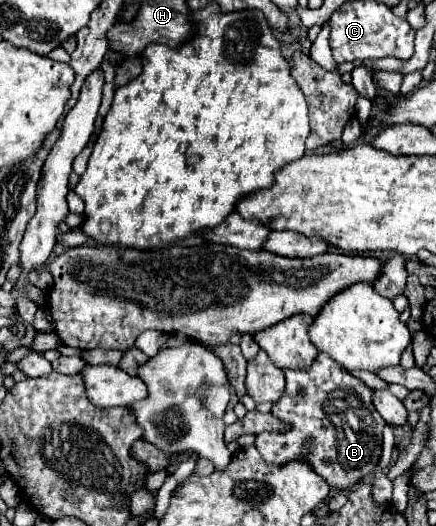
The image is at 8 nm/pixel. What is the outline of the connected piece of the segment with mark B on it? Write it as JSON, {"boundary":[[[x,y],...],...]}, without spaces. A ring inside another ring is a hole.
{"boundary":[[[319,354],[309,370],[285,370],[287,386],[281,400],[277,400],[271,408],[271,414],[287,424],[289,428],[283,432],[261,432],[255,438],[255,446],[263,460],[275,466],[285,466],[287,462],[305,462],[309,464],[333,490],[345,492],[359,484],[361,478],[371,474],[381,458],[383,448],[383,434],[381,426],[385,426],[383,418],[377,414],[373,406],[373,390],[359,378],[351,376],[349,372],[341,370],[333,358],[327,354]]]}

